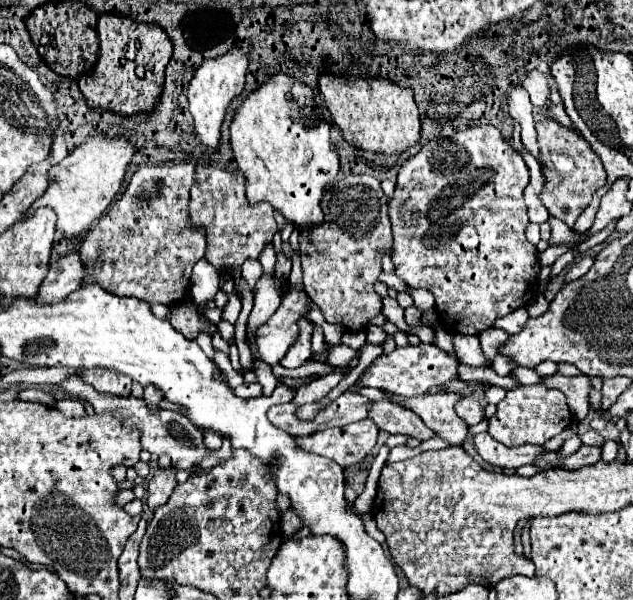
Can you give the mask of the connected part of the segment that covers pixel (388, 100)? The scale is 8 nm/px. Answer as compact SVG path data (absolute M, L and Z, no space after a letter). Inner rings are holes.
M321 75L319 89L331 113L333 123L341 129L345 141L361 151L399 155L419 143L421 123L411 89L399 89L387 79L343 79Z

